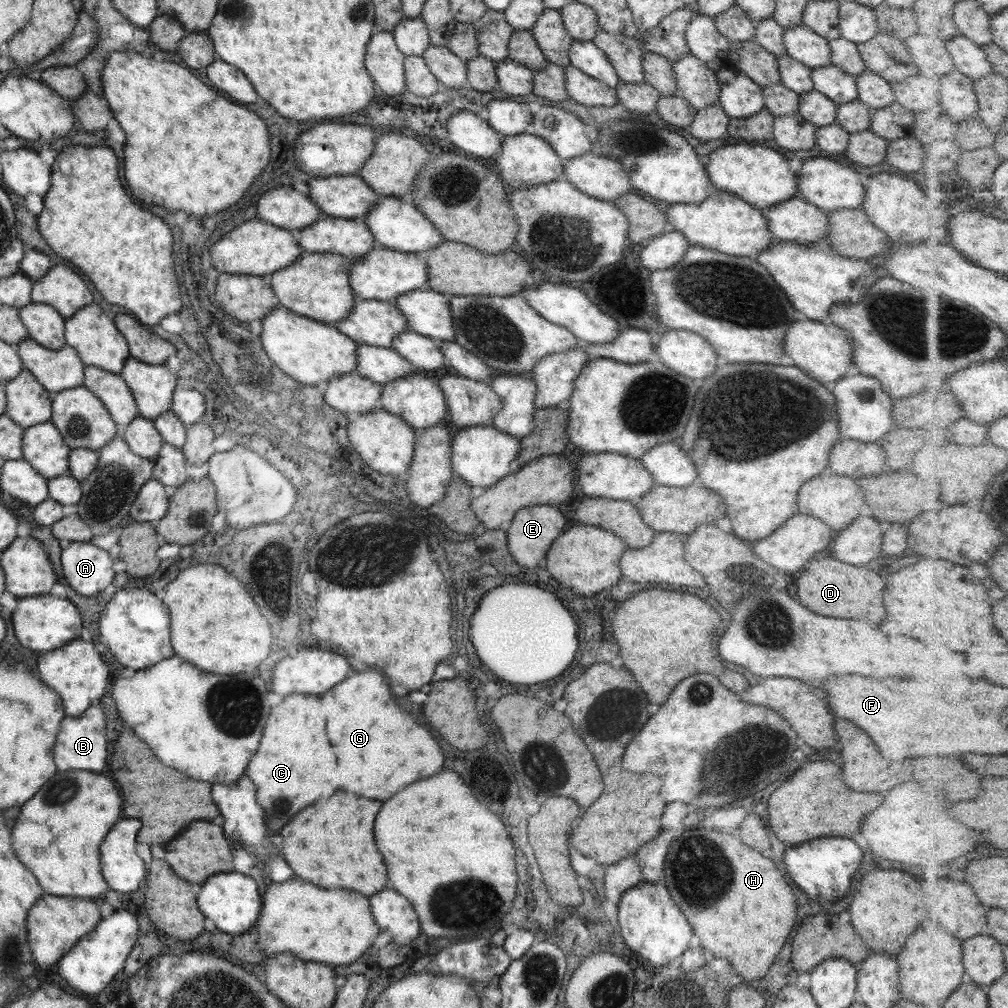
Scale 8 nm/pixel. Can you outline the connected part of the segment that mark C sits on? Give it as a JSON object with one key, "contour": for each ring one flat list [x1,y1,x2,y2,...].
{"contour":[[291,694,273,706,259,748,249,759,244,775,255,786,256,802,264,812,269,834,277,832,307,804,339,790,339,764,335,764,335,752,327,744,327,708,323,708,323,696]]}

